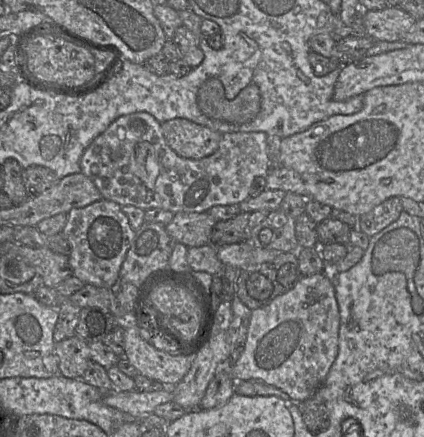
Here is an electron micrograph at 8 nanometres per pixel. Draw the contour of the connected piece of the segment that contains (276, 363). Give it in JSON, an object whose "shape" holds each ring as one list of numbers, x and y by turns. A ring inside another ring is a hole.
{"shape":[[321,272,310,276,303,276,289,291,277,296,268,305,252,310,250,324,244,350,237,362,231,367,231,375,235,381,255,380,274,386,286,393,293,402,301,402,310,398,324,384,331,367,339,352,340,311,336,299,335,286,330,272]]}

